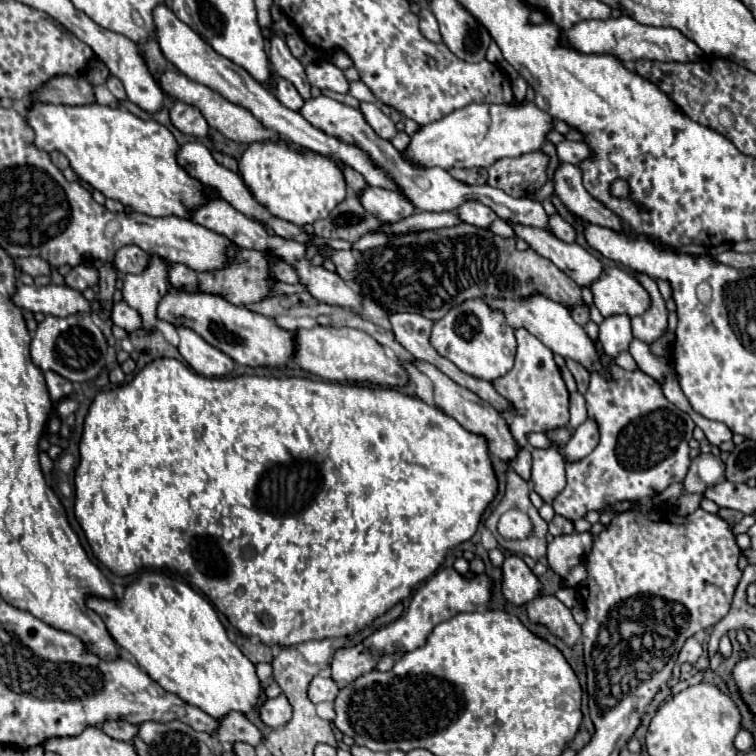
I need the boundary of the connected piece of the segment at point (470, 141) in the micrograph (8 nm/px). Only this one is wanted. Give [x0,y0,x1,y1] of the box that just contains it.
[401,103,553,169]

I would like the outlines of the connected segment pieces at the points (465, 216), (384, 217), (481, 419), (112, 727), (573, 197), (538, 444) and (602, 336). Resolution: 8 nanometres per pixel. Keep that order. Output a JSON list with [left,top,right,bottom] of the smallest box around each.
[[455,201,497,227],[357,187,415,223],[411,359,519,461],[103,721,139,741],[553,163,621,231],[529,433,557,449],[599,315,633,359]]

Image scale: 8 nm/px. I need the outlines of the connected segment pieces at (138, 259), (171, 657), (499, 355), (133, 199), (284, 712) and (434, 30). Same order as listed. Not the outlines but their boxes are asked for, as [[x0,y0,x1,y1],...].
[[113,245,149,275],[87,571,261,719],[431,299,515,381],[25,101,211,217],[259,695,291,729],[419,7,441,43]]

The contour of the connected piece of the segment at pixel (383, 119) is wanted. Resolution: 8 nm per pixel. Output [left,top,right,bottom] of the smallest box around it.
[359,103,397,139]

